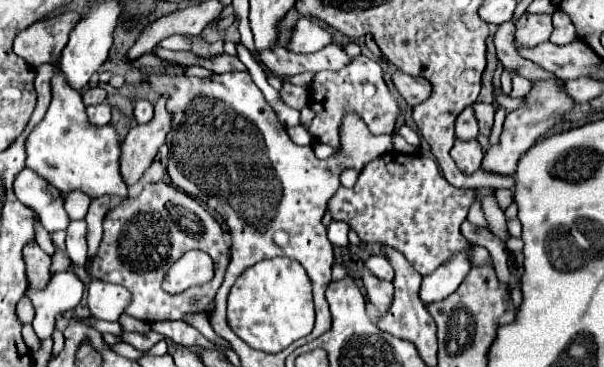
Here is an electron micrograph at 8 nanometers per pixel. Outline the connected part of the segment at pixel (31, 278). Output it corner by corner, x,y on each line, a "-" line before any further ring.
35,240
23,248
23,260
27,268
29,290
43,290
51,280
51,256
39,248

